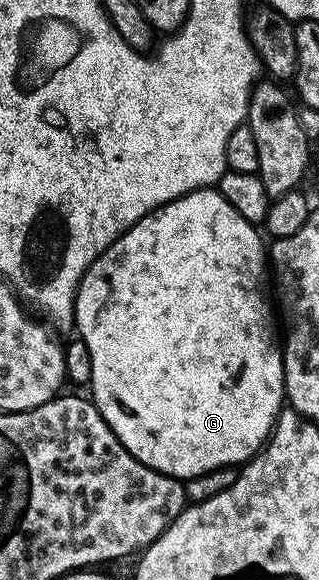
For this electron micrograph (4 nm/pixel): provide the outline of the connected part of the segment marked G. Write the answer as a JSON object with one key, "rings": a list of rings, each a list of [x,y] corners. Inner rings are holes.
{"rings":[[[198,189],[189,191],[186,195],[180,195],[177,199],[171,200],[170,203],[163,204],[162,207],[156,207],[149,215],[144,215],[134,227],[129,227],[118,239],[113,242],[106,251],[101,254],[98,259],[88,267],[85,275],[81,278],[80,285],[77,286],[77,301],[75,304],[75,328],[76,334],[87,345],[87,349],[91,353],[91,388],[93,387],[92,402],[97,404],[99,413],[107,421],[107,425],[115,433],[115,437],[119,437],[119,441],[132,453],[132,455],[143,465],[147,465],[151,469],[155,469],[159,473],[169,475],[173,479],[186,480],[196,475],[207,473],[211,469],[219,469],[220,467],[237,467],[244,465],[265,446],[276,423],[278,415],[283,410],[283,404],[286,402],[285,397],[285,360],[283,351],[279,343],[279,335],[273,332],[273,307],[269,304],[269,295],[265,292],[265,271],[267,275],[267,247],[261,244],[262,232],[258,230],[254,224],[246,221],[243,217],[239,217],[239,213],[235,213],[235,209],[231,207],[228,201],[221,196],[220,190],[217,189]]]}

